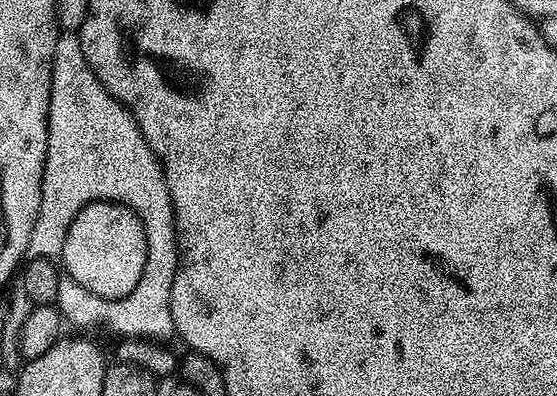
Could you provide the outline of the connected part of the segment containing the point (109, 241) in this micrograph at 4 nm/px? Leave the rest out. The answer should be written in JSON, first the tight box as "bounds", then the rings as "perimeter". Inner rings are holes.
{"bounds":[61,200,147,300],"perimeter":[[[98,200],[73,218],[67,231],[61,268],[73,282],[106,300],[125,298],[143,280],[147,261],[147,239],[143,223],[131,208]]]}

